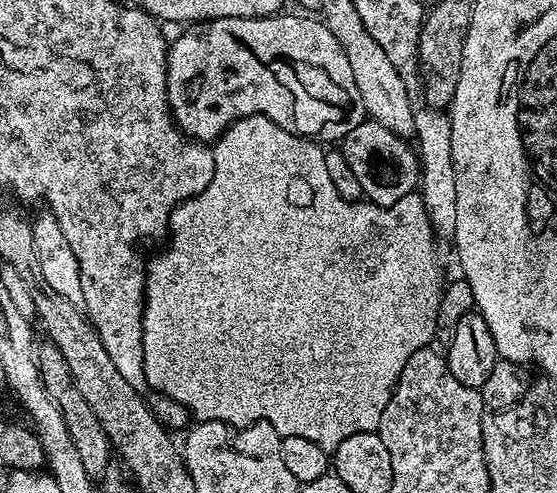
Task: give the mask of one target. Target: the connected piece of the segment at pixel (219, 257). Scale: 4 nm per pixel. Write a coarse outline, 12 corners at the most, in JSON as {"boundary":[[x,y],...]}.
{"boundary":[[258,113],[146,271],[149,388],[332,451],[444,288]]}

